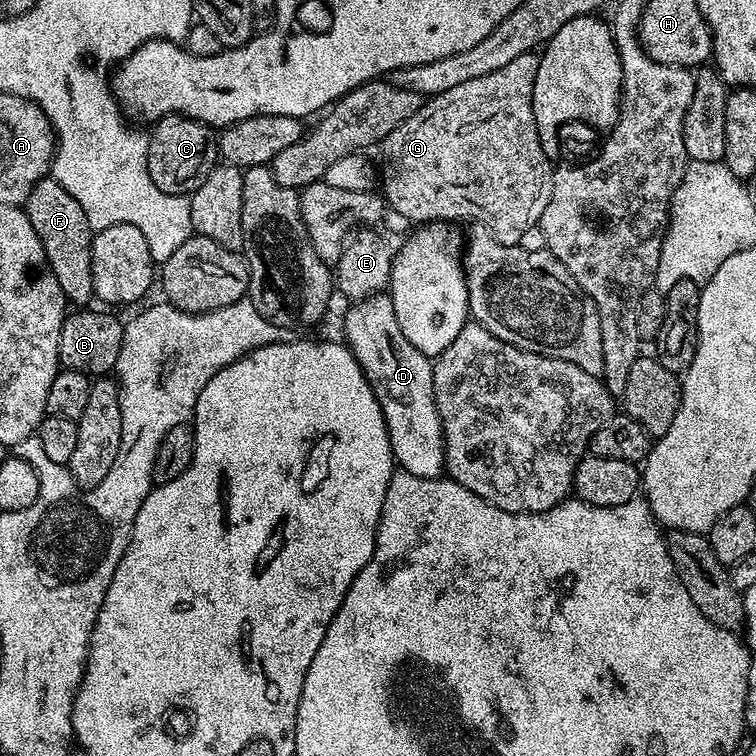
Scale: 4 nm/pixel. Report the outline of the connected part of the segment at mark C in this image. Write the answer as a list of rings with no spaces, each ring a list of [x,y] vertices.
[[[183,114],[162,116],[151,125],[151,128],[152,132],[150,131],[148,136],[148,169],[154,186],[158,186],[158,190],[166,194],[178,194],[179,196],[188,196],[196,192],[198,186],[202,186],[202,182],[210,178],[210,170],[214,170],[218,163],[218,140],[213,129]]]

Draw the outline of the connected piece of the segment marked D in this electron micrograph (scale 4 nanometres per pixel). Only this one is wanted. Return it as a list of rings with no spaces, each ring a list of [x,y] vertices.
[[[391,295],[368,296],[351,307],[344,316],[343,339],[366,378],[372,381],[376,401],[386,418],[392,459],[409,476],[437,479],[445,471],[444,431],[434,402],[433,361],[406,342],[406,334],[396,321]]]

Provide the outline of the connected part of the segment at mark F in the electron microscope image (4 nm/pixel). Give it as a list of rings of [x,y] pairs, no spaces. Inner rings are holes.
[[[45,178],[38,181],[34,190],[23,202],[23,210],[34,226],[34,232],[42,242],[44,256],[48,259],[48,269],[58,278],[62,286],[65,301],[72,306],[88,306],[93,303],[94,274],[92,273],[92,237],[94,235],[90,222],[86,222],[86,210],[62,190],[57,180]]]

